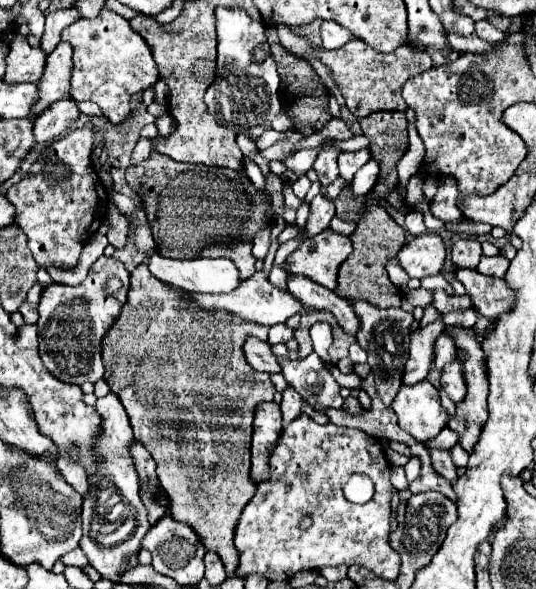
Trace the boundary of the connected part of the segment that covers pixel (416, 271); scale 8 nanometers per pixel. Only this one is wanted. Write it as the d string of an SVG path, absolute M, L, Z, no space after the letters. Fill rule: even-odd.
M424 233L406 243L400 249L398 259L410 277L422 279L442 271L446 261L446 247L436 233Z

